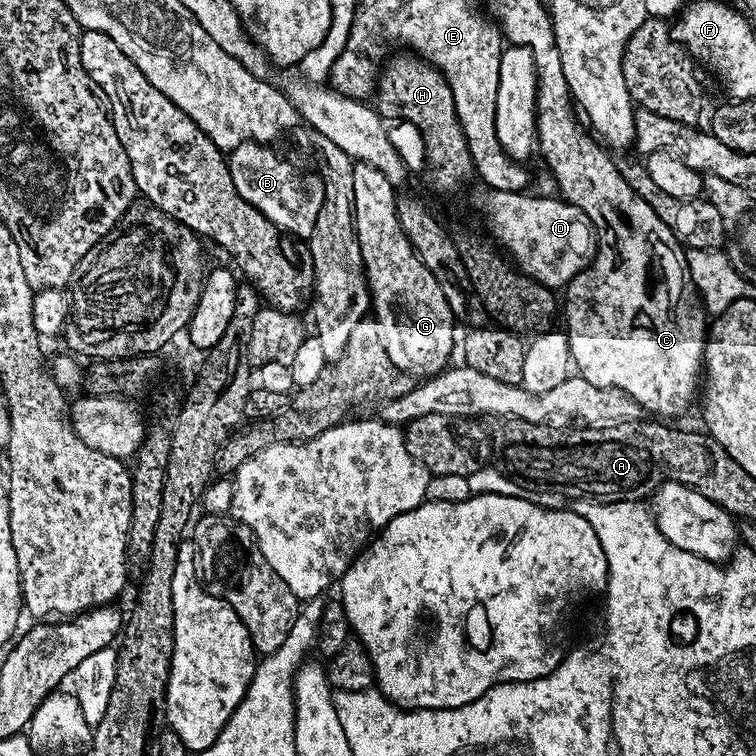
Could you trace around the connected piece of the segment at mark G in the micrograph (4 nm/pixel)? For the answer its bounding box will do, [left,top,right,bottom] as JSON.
[352,163,458,378]

